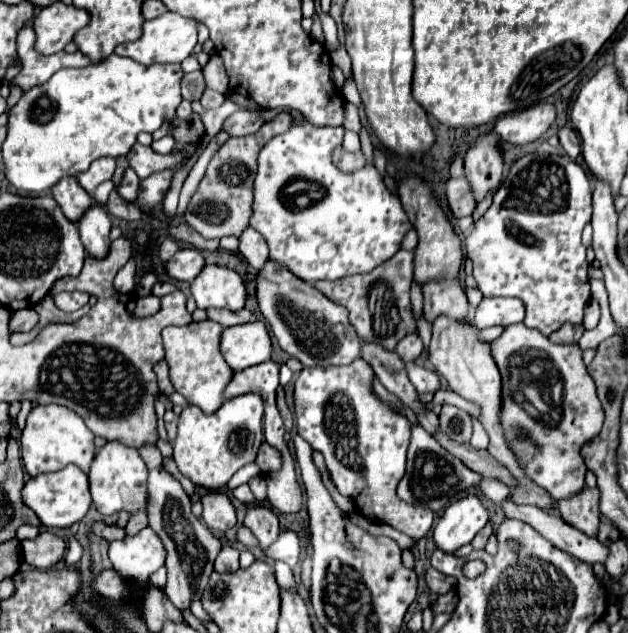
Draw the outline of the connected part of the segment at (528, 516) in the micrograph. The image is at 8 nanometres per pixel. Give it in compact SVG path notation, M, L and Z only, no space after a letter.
M505 499L501 507L503 507L503 513L507 519L519 519L519 521L531 525L547 541L551 541L559 549L571 553L573 557L577 557L589 565L605 563L609 557L607 545L601 545L597 541L597 537L589 537L589 535L581 533L579 529L573 529L557 513L537 509L535 505L517 505L515 501L509 501L509 499Z

